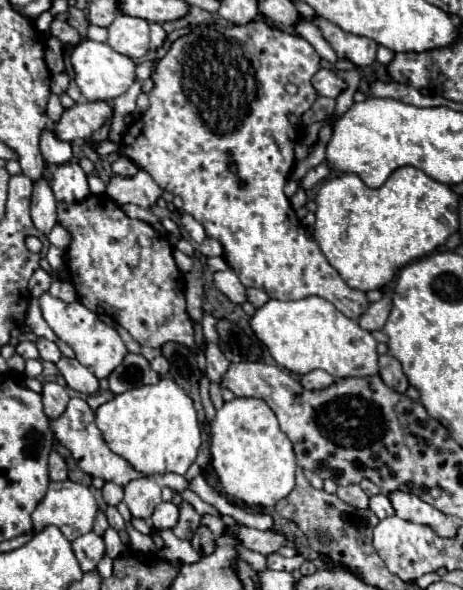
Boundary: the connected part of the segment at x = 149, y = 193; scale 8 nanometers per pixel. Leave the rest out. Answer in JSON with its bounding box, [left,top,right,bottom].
[106,169,162,209]

